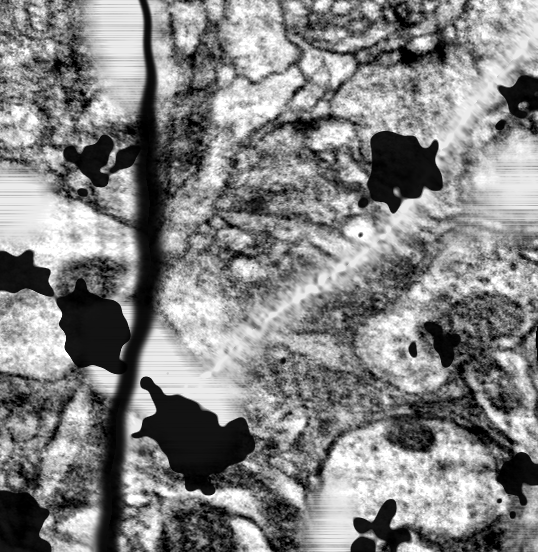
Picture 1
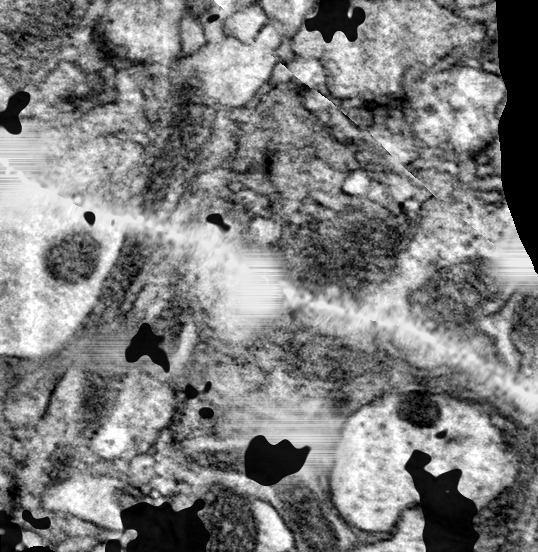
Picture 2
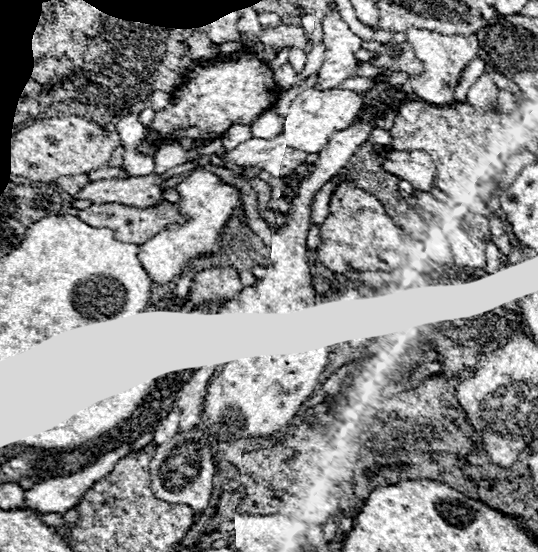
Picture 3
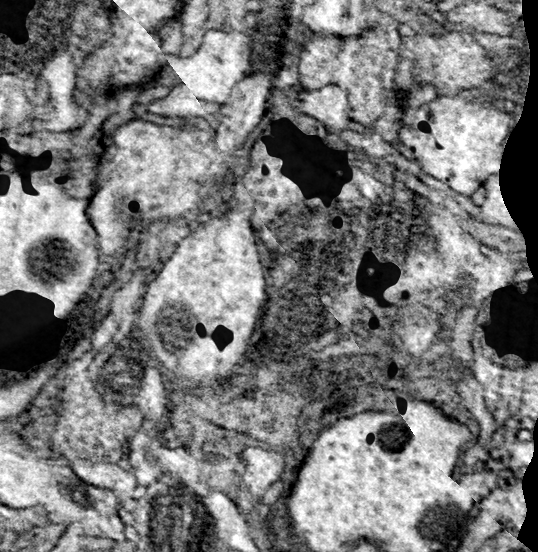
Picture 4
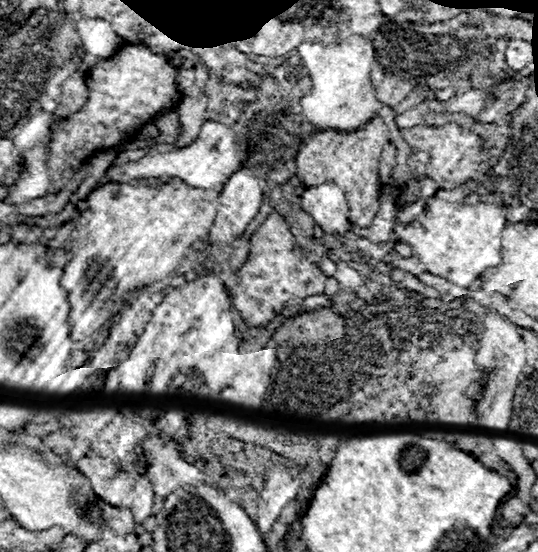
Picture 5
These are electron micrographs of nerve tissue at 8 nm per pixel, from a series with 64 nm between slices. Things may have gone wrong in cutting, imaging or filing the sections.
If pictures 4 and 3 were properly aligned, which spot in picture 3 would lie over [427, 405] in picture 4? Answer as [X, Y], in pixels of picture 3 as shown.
[514, 519]

